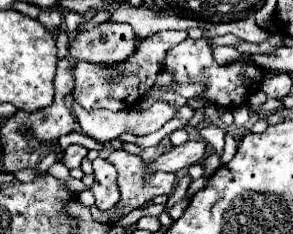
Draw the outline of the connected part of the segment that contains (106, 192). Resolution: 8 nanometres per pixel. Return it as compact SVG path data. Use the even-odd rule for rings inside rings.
M95 159L93 161L95 171L95 183L91 185L91 193L95 197L97 209L109 211L119 201L119 189L117 189L117 171L107 159Z

